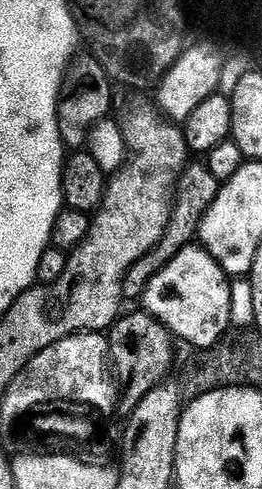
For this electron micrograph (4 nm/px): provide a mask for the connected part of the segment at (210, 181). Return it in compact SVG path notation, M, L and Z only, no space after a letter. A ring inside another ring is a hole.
M189 163L180 176L176 186L174 203L172 205L172 217L168 220L168 228L162 234L162 238L152 247L147 254L126 274L124 279L125 301L143 301L146 286L154 282L156 275L162 271L169 262L174 259L184 248L189 247L199 237L200 224L204 221L204 215L210 210L214 198L218 198L221 181L204 164Z

